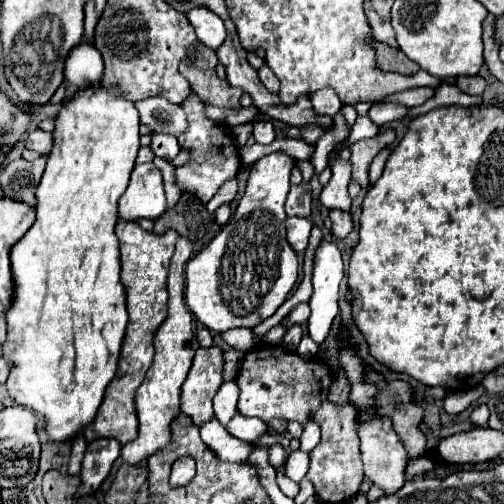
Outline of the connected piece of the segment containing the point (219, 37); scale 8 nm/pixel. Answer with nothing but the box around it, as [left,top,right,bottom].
[184,7,226,51]

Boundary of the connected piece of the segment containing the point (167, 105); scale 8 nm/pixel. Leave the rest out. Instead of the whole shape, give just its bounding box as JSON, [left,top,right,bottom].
[134,97,186,137]

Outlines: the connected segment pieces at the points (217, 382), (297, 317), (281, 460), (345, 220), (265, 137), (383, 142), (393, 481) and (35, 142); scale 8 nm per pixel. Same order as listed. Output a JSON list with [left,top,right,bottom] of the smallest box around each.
[[180,345,224,427],[288,303,310,327],[269,443,287,467],[330,209,352,239],[254,121,276,145],[350,131,396,189],[340,347,408,495],[24,129,54,155]]

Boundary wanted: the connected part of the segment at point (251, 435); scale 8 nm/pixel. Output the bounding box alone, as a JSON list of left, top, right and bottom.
[228,415,268,445]

